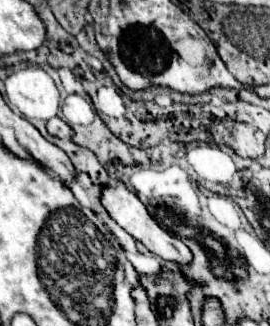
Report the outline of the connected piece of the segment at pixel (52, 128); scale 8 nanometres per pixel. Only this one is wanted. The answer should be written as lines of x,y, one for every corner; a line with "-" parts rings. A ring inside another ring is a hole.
57,116
47,122
47,132
51,136
57,136
57,138
71,138
73,136
73,130
61,118
57,118

